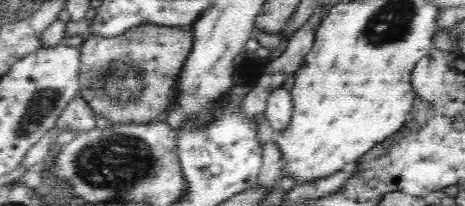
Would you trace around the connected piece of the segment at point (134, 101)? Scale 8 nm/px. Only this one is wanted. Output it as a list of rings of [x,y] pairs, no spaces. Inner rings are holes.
[[[142,24],[115,37],[92,36],[80,46],[81,73],[78,95],[85,98],[95,115],[107,117],[118,124],[130,121],[137,123],[152,120],[163,121],[166,108],[170,107],[170,101],[174,99],[178,75],[192,50],[193,40],[190,28],[160,27],[155,24]]]

